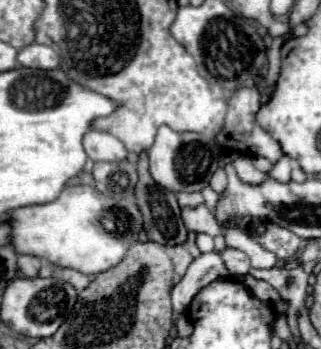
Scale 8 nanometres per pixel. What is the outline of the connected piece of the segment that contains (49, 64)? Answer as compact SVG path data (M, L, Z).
M30 44L18 52L18 64L26 68L40 68L40 70L54 70L60 66L60 56L50 46L44 44Z

